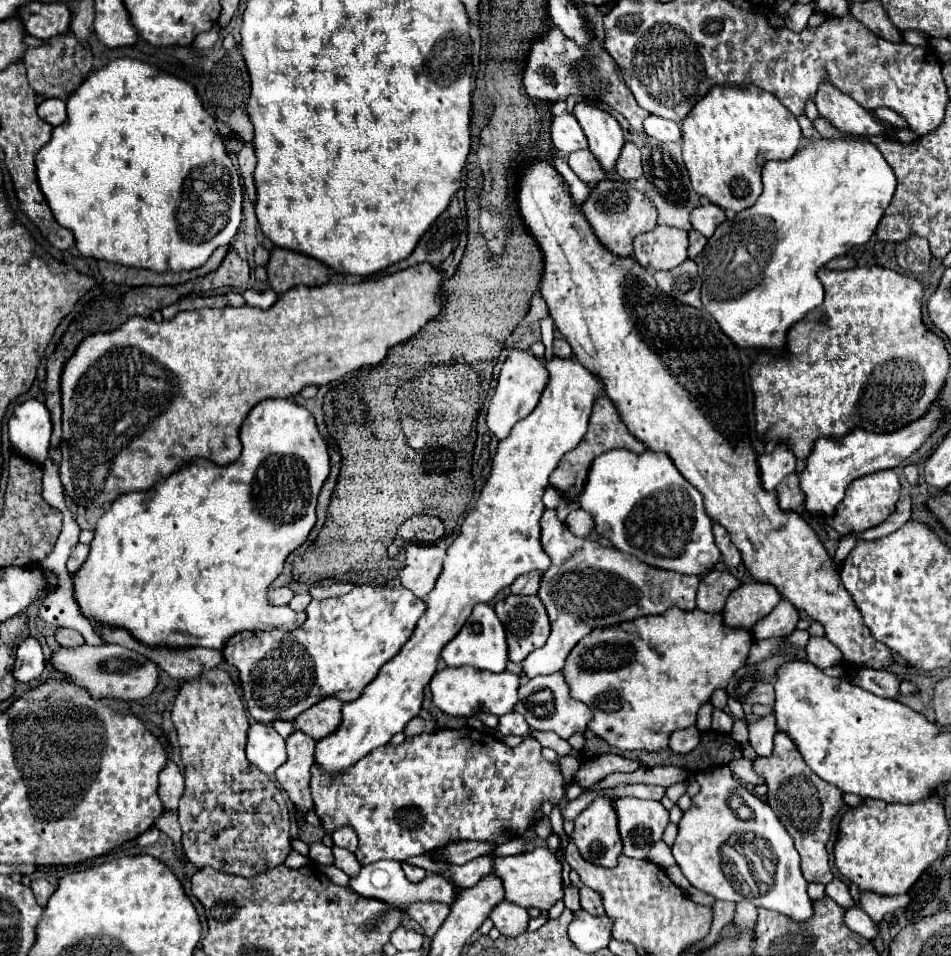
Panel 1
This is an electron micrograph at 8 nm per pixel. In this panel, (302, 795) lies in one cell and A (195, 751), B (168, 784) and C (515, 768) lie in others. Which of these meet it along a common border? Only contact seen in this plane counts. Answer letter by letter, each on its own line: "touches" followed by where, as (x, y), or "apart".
A: touches (276, 782)
B: apart
C: touches (310, 790)

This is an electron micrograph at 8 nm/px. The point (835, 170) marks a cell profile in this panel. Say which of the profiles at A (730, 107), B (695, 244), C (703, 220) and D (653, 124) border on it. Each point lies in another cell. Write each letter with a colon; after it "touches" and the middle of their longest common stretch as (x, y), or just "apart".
A: touches (761, 181)
B: touches (703, 249)
C: touches (716, 228)
D: apart

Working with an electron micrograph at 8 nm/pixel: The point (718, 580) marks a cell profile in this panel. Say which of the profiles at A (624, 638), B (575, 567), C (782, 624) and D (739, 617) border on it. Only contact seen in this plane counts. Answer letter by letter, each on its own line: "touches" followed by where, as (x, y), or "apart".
A: touches (706, 611)
B: touches (696, 591)
C: apart
D: touches (728, 596)

